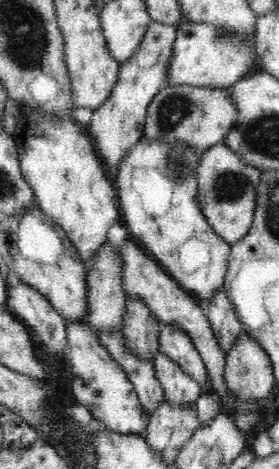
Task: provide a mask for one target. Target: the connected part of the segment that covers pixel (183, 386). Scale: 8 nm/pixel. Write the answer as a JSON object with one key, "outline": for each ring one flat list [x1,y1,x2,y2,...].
{"outline":[[157,352,153,361,165,400,170,402,171,406,194,404,205,390,166,354]]}

